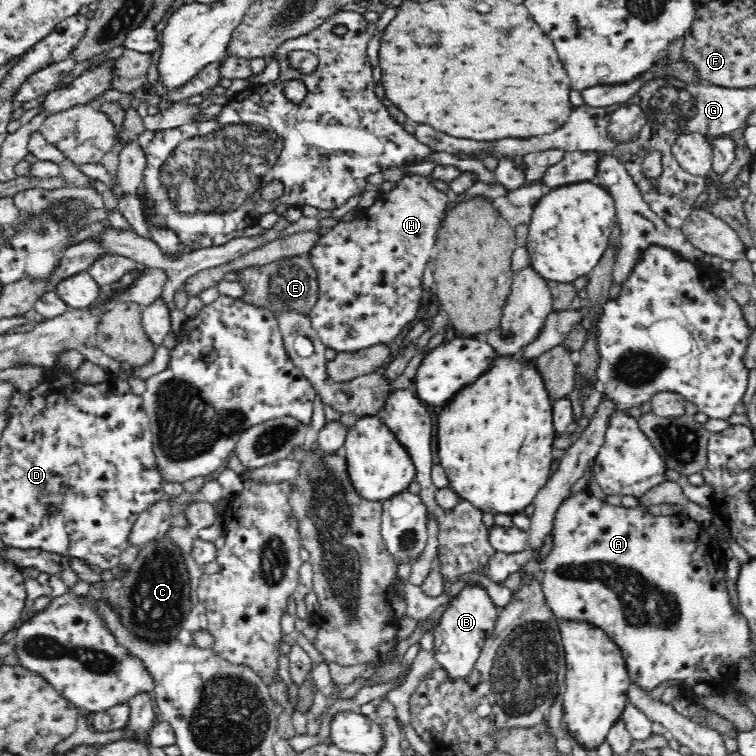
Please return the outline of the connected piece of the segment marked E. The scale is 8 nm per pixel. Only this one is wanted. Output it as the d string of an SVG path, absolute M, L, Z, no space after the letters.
M308 256L280 257L266 265L246 265L236 269L236 282L242 286L244 294L240 300L260 311L278 317L283 313L296 313L309 317L318 305L320 282L318 269Z

